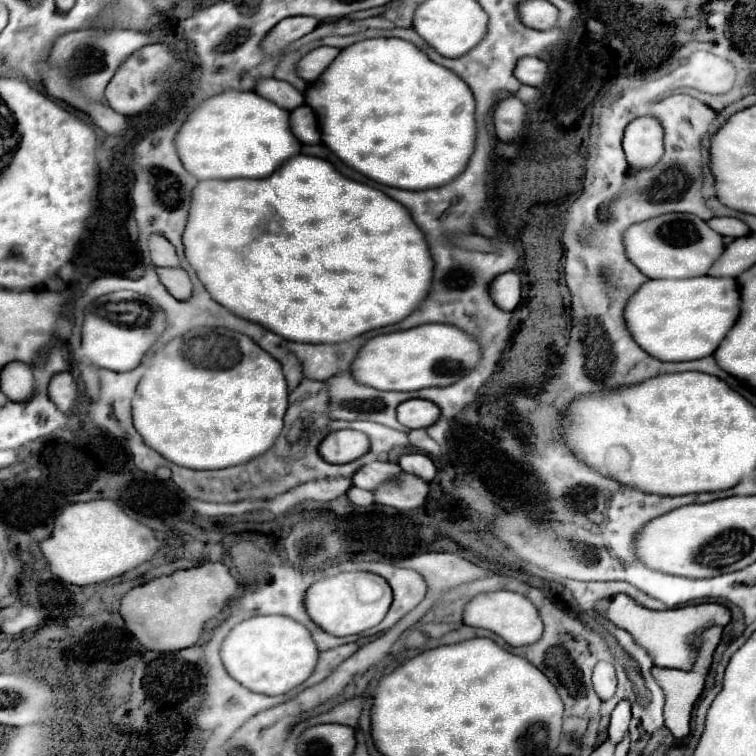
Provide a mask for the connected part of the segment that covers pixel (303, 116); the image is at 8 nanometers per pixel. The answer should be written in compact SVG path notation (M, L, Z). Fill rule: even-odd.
M308 105L296 107L290 113L290 125L294 135L304 143L304 145L316 145L320 143L320 131L316 123L316 115Z

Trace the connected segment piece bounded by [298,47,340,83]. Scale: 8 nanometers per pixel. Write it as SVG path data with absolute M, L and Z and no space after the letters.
M318 47L318 49L310 51L298 63L298 75L302 79L306 79L308 83L318 79L328 69L328 65L338 57L338 53L340 53L340 49L336 49L336 47Z

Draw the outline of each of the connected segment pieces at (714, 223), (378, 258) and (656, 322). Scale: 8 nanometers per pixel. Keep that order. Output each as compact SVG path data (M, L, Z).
M716 217L708 221L710 227L714 227L714 231L718 231L724 237L746 237L750 235L750 229L744 221L734 219L734 217Z
M296 155L294 159L288 159L274 175L266 179L230 179L230 181L200 181L194 189L194 203L190 207L190 219L186 223L184 231L184 247L186 257L190 265L196 269L200 281L210 291L212 299L230 309L232 313L260 323L262 327L278 333L286 341L298 341L298 343L342 343L350 341L362 333L368 333L372 329L380 329L386 325L400 323L408 315L412 315L428 297L432 289L432 275L434 275L434 259L428 249L428 241L420 227L410 217L408 209L402 207L398 201L390 199L382 191L352 181L344 177L330 161L310 155Z
M712 275L698 279L658 279L644 283L630 297L630 305L626 305L626 325L630 325L634 341L656 359L692 361L708 357L718 349L722 339L738 321L738 313L740 313L740 289L736 279L718 279Z

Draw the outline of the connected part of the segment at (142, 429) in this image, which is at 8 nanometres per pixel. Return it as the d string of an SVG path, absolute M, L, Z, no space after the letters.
M220 327L192 329L156 351L132 401L134 427L146 445L188 469L226 469L264 455L282 433L286 409L288 385L280 363L250 337Z

